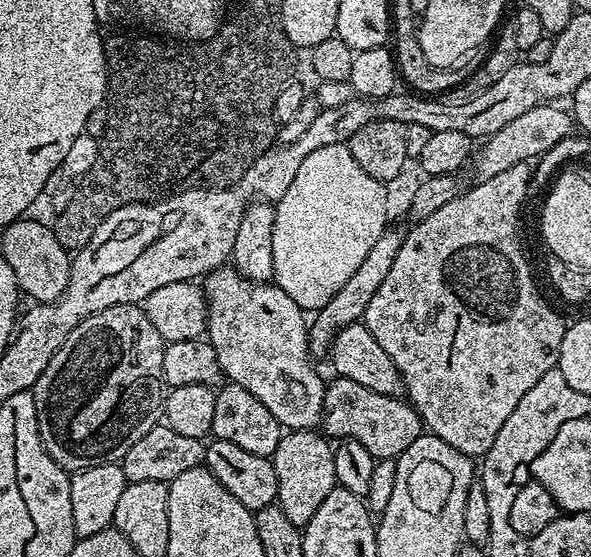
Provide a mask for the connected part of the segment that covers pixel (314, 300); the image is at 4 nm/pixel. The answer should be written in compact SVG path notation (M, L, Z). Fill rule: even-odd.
M346 144L320 147L305 157L293 183L290 184L284 197L275 205L275 226L273 227L273 281L281 291L304 311L318 311L345 287L345 282L353 271L369 255L369 250L381 231L388 228L387 193L384 182L365 175L353 159Z

